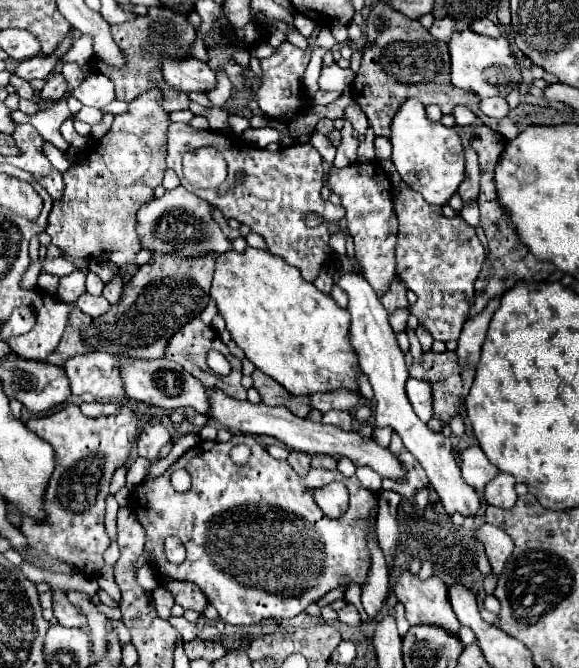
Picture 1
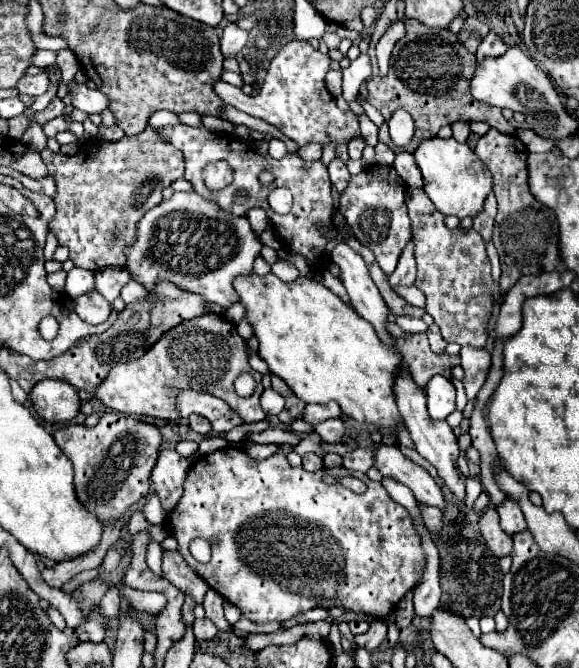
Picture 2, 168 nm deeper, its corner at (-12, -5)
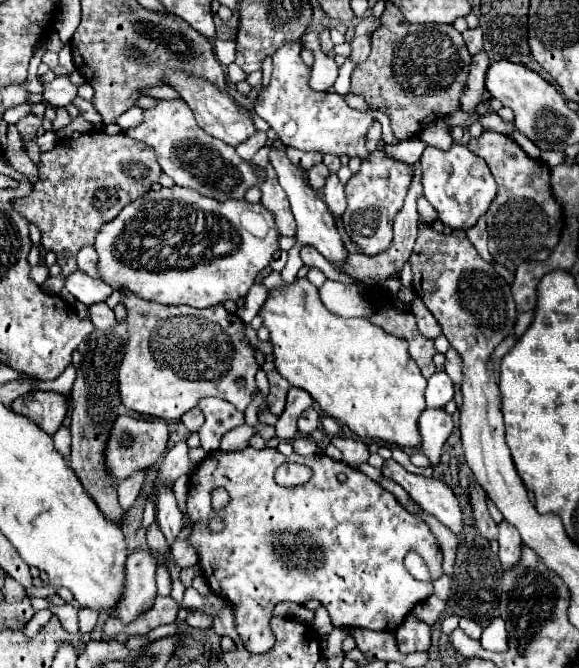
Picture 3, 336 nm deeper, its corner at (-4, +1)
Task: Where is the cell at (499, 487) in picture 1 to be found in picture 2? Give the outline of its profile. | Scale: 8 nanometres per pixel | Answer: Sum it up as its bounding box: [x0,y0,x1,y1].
[496,497,526,535]

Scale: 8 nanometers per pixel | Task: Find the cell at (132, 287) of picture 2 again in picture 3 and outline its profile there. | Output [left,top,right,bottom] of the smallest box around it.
[120,291,258,421]

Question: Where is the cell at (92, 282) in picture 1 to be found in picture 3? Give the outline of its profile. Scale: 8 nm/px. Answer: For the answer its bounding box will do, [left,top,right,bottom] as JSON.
[76,247,98,277]

